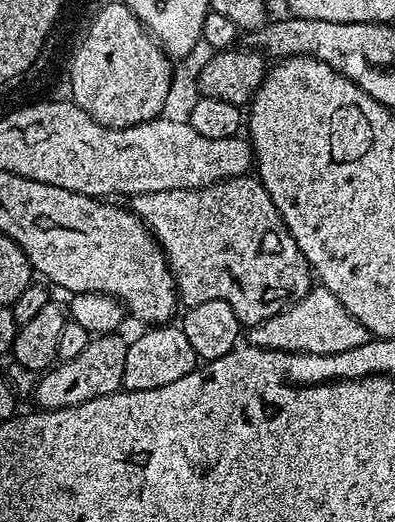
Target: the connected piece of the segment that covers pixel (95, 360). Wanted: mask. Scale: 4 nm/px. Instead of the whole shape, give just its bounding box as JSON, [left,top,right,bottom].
[35,332,128,410]

